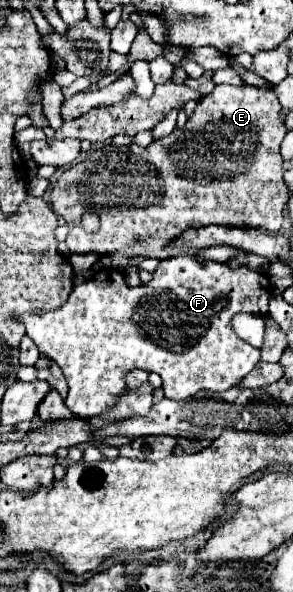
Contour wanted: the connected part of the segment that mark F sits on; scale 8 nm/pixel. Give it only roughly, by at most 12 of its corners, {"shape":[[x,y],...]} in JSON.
{"shape":[[194,255],[148,285],[118,271],[18,321],[68,383],[116,407],[126,373],[174,401],[260,361],[232,329],[266,315],[266,273]]}

